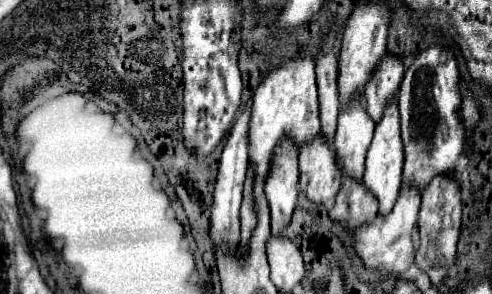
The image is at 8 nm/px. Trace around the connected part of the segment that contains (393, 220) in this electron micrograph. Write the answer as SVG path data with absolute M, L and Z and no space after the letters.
M403 185L399 191L399 199L389 215L377 215L373 221L369 221L369 225L361 225L357 229L355 249L367 269L377 271L379 267L383 267L383 271L387 273L403 275L413 265L415 261L413 229L417 225L419 207L421 207L421 191L413 185Z

